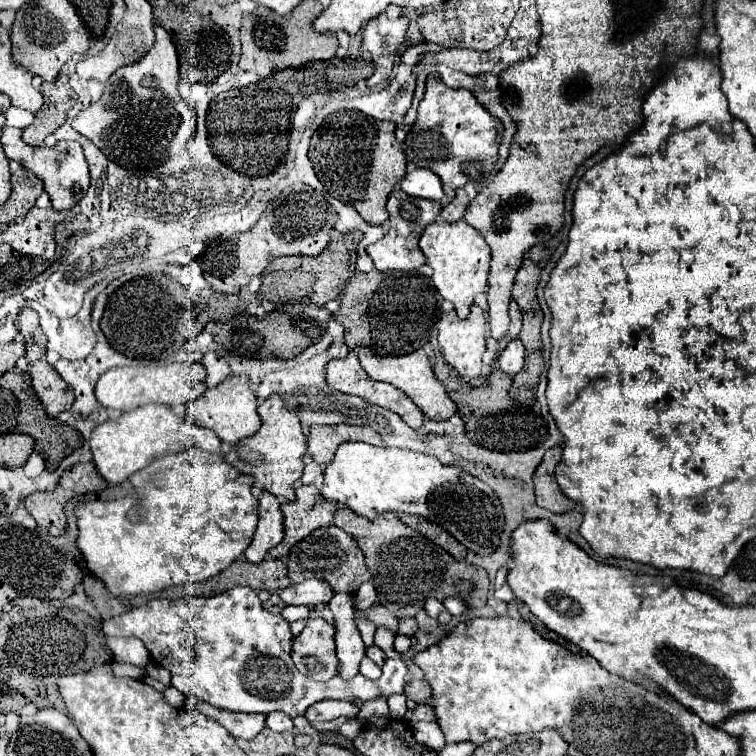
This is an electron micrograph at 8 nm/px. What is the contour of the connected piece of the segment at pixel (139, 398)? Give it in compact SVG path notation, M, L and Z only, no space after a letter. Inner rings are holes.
M170 363L164 367L114 367L108 369L106 373L100 375L98 383L96 383L96 399L100 401L100 405L104 407L112 407L112 409L120 409L120 411L132 411L140 405L148 405L148 403L162 403L168 407L174 405L188 405L190 401L194 401L196 397L200 397L206 391L206 371L200 363Z

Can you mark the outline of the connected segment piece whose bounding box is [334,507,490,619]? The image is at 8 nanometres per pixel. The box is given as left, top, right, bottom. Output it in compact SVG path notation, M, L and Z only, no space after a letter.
M340 507L334 513L334 525L350 533L360 549L364 551L366 565L372 573L372 583L378 593L378 603L390 609L398 619L400 617L414 617L422 605L426 595L436 595L438 599L444 599L448 595L458 595L456 583L462 579L468 579L474 583L474 593L470 601L474 607L486 605L488 595L488 575L484 569L466 565L464 561L452 559L452 555L446 555L444 549L436 547L432 541L424 539L422 535L416 535L410 527L406 527L396 513L380 513L374 521L356 515L348 507Z

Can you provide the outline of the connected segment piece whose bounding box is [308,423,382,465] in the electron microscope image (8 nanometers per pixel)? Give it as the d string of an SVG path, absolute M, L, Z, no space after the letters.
M312 425L308 437L308 453L316 463L328 465L334 459L338 445L346 441L364 441L370 445L382 445L380 435L370 427L358 425Z

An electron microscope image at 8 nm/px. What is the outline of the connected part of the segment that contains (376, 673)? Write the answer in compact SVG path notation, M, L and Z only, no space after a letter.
M364 657L362 663L360 663L360 675L364 675L370 681L376 681L376 679L380 679L382 671L380 671L380 667L374 661L370 661L368 657Z

